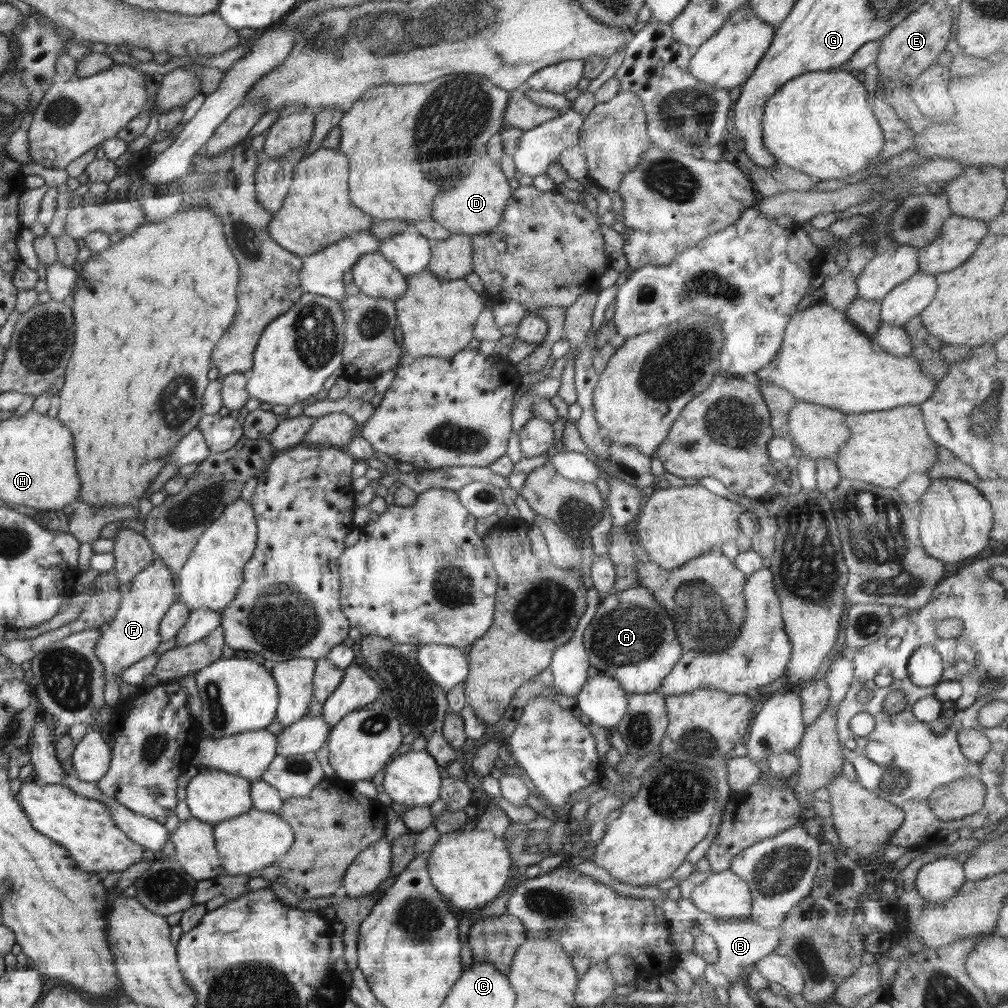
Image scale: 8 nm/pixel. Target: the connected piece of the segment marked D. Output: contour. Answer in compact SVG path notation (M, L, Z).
M486 152L474 161L470 174L460 178L460 182L450 192L442 191L433 198L429 218L438 221L438 224L456 234L472 236L479 232L491 231L502 220L512 191L499 164Z

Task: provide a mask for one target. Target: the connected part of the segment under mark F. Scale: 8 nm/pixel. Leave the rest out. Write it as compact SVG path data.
M157 558L155 562L140 573L131 582L130 589L124 589L117 616L107 627L102 628L100 640L97 642L96 655L105 666L105 704L114 707L120 698L121 672L135 662L155 652L160 646L161 636L159 624L168 608L174 604L175 588L170 569Z

